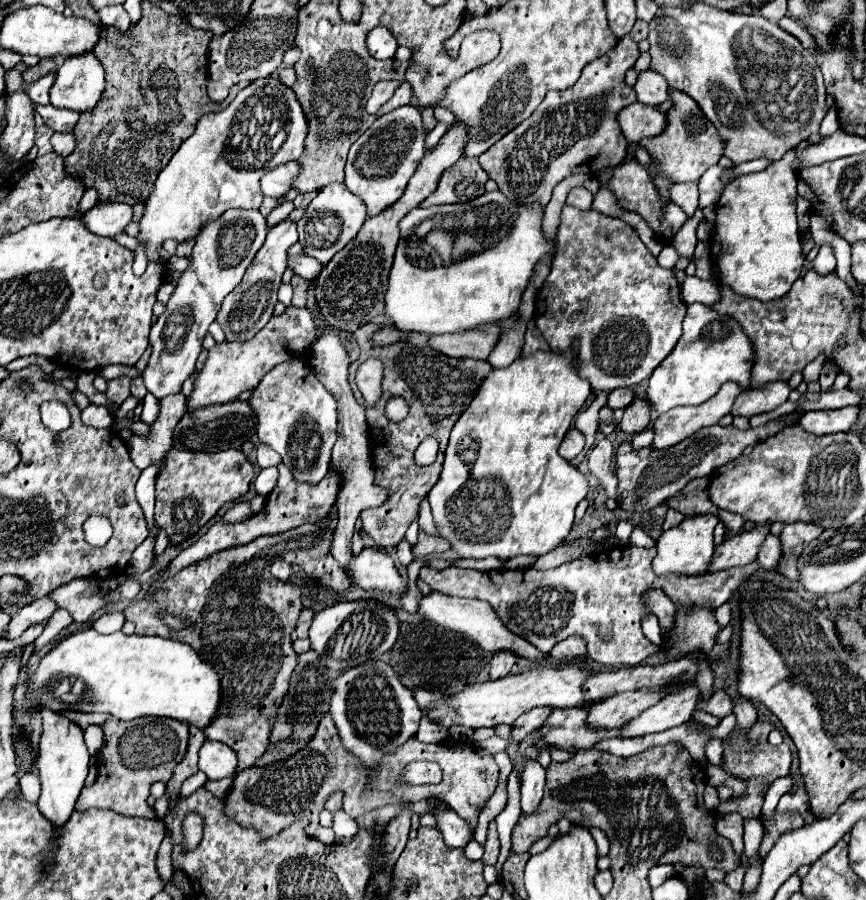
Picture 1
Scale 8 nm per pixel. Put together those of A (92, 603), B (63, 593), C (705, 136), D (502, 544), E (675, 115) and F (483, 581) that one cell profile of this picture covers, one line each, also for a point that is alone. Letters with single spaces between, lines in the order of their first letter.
A B
C E
D
F

